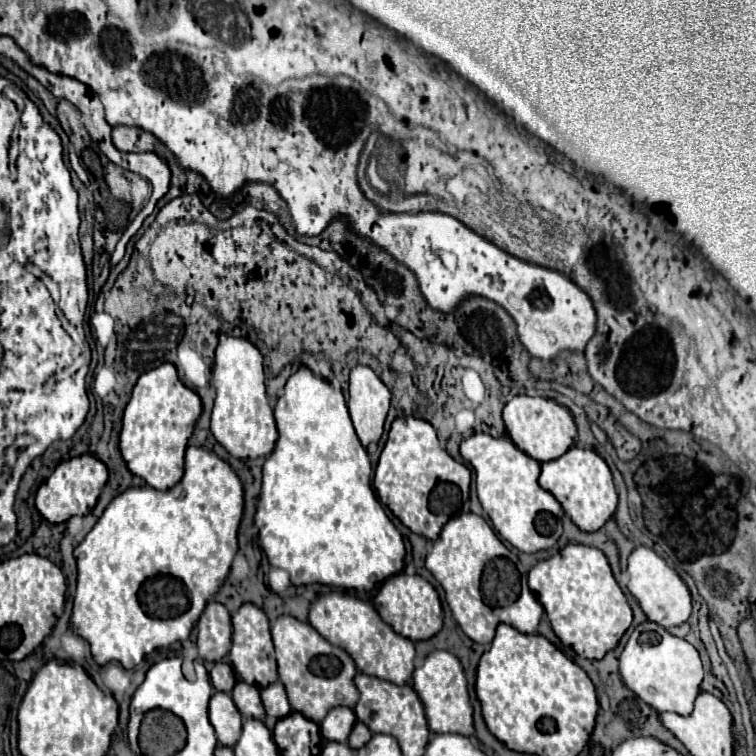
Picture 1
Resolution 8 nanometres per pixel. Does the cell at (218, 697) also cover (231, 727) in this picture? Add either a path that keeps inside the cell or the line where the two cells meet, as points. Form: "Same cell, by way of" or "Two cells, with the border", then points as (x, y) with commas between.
Same cell, by way of (221, 713)

